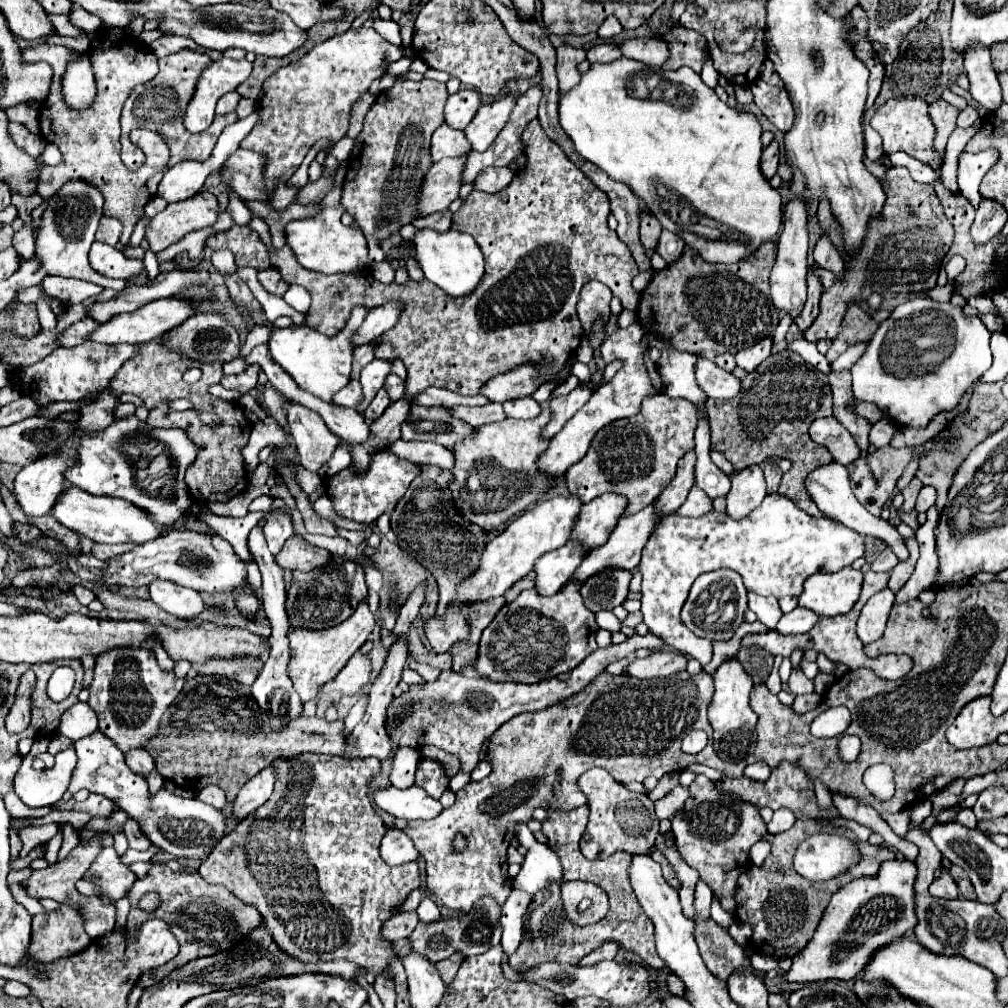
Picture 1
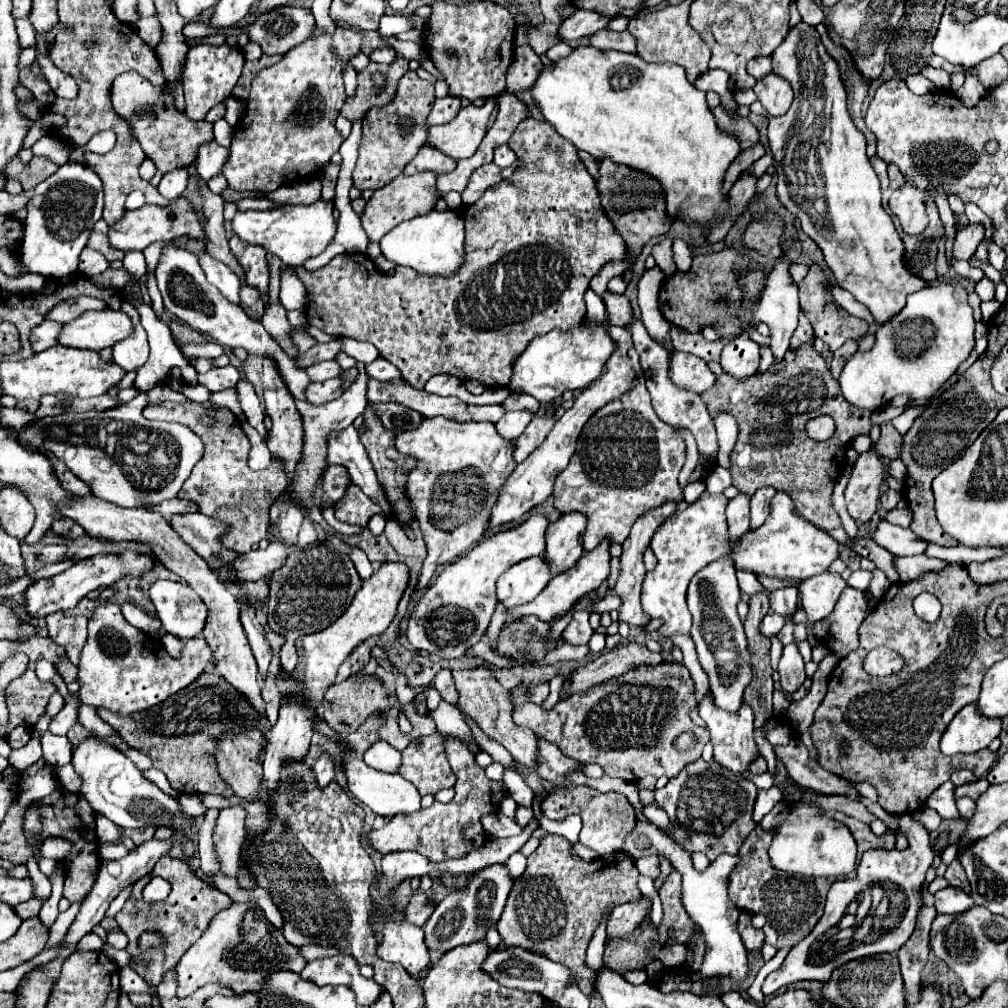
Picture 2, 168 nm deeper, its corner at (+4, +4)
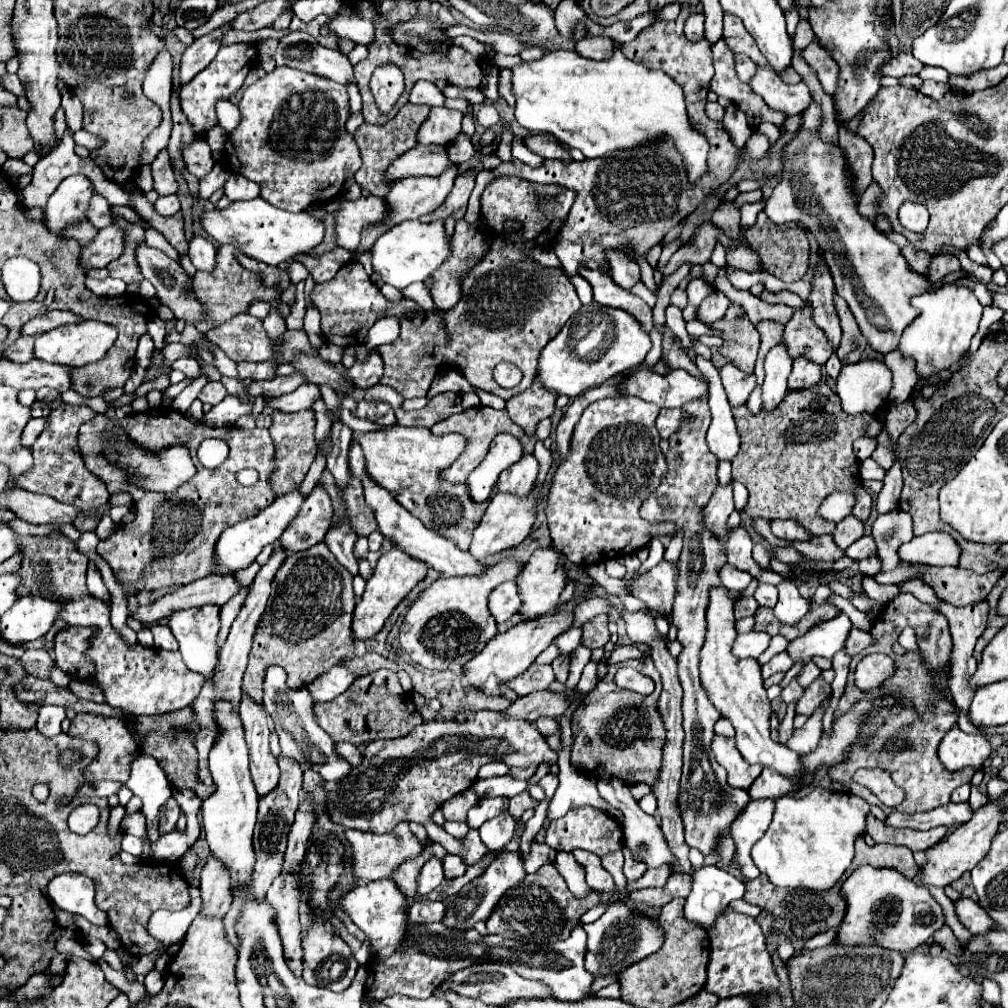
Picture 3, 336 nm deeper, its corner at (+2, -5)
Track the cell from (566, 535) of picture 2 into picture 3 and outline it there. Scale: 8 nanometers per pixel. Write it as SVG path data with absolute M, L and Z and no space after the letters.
M551 545L539 547L517 577L517 585L523 599L519 609L523 619L535 619L551 613L567 585L563 555L559 555Z

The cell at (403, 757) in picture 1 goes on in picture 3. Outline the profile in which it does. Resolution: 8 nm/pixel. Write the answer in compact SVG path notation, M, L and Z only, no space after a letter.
M337 743L337 753L343 755L353 767L357 767L363 761L363 753L351 743Z

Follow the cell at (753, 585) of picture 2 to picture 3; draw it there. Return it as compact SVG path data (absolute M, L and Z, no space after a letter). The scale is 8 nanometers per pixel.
M725 565L725 567L719 571L719 577L721 577L723 585L725 585L727 589L733 589L733 591L743 591L743 589L747 589L747 585L749 585L751 579L753 579L749 573L739 571L739 569L731 567L731 565Z

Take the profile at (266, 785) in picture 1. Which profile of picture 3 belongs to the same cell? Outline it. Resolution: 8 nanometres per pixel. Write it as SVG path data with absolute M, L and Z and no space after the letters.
M209 853L207 863L201 871L201 897L203 909L201 913L223 917L231 907L231 883L227 883L227 871L223 871L223 863Z

